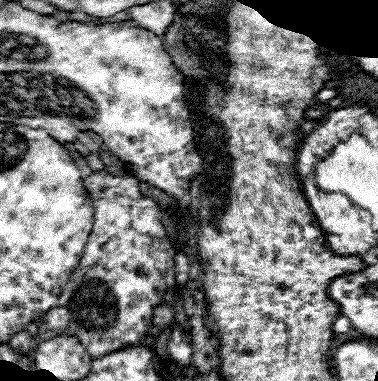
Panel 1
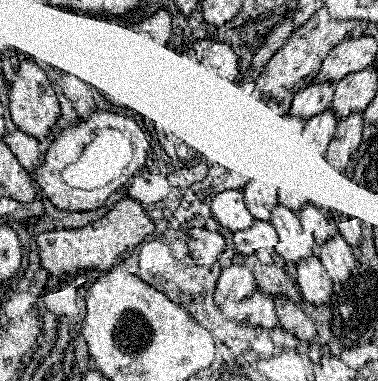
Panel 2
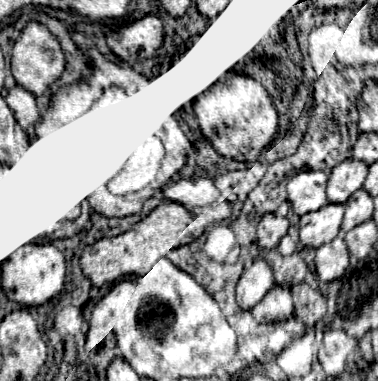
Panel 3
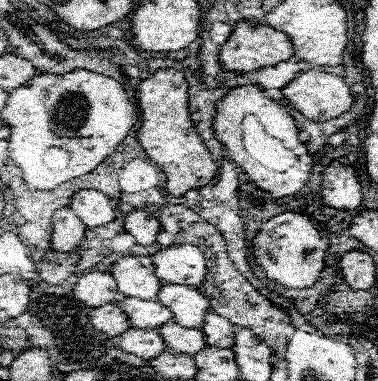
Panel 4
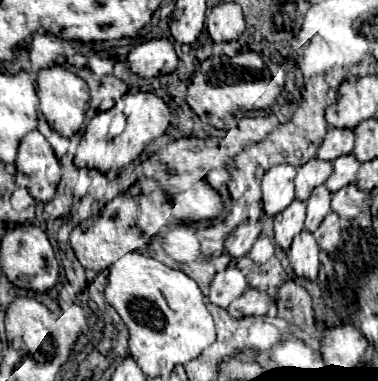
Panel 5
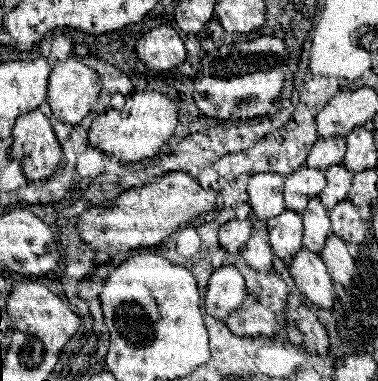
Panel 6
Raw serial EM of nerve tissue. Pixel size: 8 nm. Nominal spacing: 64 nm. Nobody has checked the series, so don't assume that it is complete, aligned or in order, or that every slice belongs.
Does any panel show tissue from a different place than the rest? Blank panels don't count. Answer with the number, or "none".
1

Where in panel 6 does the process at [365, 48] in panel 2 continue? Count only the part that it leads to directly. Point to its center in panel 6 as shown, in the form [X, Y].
[350, 108]

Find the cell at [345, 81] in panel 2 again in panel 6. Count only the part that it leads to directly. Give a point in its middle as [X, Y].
[361, 153]

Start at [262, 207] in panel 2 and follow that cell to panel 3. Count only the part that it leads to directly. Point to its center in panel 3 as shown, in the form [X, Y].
[347, 179]

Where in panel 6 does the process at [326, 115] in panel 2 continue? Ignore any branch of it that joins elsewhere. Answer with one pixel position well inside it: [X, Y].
[337, 192]

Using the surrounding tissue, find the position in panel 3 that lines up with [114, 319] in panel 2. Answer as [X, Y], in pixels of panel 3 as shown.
[138, 301]

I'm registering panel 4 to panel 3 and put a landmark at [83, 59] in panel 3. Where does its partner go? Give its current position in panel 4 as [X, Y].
[323, 134]

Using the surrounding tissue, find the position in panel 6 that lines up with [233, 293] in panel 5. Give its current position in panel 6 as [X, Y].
[232, 296]

